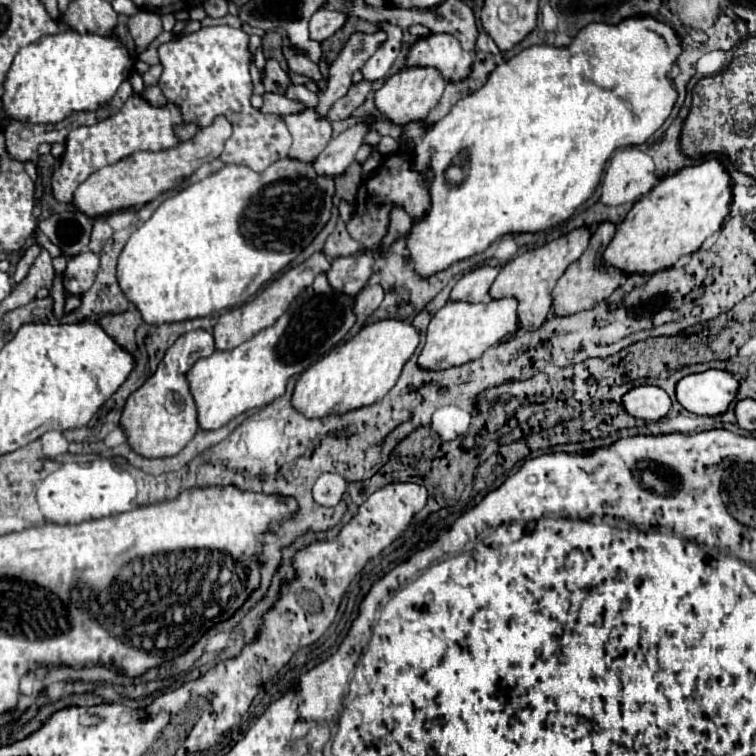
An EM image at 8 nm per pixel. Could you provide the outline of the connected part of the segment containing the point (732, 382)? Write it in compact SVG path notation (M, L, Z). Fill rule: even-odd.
M710 368L678 380L676 398L692 414L716 416L726 412L736 390L738 380L732 374Z

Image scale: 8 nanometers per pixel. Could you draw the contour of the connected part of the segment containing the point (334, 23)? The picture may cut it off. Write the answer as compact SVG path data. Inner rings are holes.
M326 8L318 10L310 18L310 38L322 42L328 36L332 36L336 30L340 30L346 22L346 14L340 12L330 12Z

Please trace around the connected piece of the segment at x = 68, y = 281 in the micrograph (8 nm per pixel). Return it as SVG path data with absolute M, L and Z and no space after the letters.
M90 250L78 254L78 258L72 258L64 272L64 290L74 296L80 296L84 290L88 290L94 284L98 266L100 258Z

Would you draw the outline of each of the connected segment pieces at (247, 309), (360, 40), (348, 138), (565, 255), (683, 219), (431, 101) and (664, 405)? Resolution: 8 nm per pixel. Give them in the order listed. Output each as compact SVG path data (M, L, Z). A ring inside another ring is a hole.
M316 252L316 254L312 254L308 260L304 260L302 264L290 268L290 270L284 272L280 278L276 278L274 282L270 282L254 300L242 304L242 312L240 312L240 306L238 306L238 308L232 308L232 310L226 310L226 312L218 318L218 322L216 322L216 326L214 326L214 342L216 342L216 348L218 348L218 350L232 350L234 346L240 346L242 342L250 340L250 338L252 338L254 334L258 334L260 330L272 326L272 324L286 312L286 308L290 306L290 302L292 302L304 288L308 288L308 286L314 282L314 278L316 278L318 274L326 272L328 268L330 268L328 258L326 258L322 252Z
M382 30L374 32L374 34L356 32L350 36L350 40L346 42L342 52L330 66L328 84L320 96L322 106L318 106L318 110L322 110L322 114L326 114L330 110L330 106L350 90L352 74L356 70L360 70L368 58L372 58L372 54L382 46L384 40L386 38L384 38Z
M358 122L358 124L350 126L346 132L332 138L330 144L326 146L326 150L322 150L322 154L314 160L318 174L330 174L330 176L342 174L354 160L358 148L362 146L362 140L368 132L370 132L370 126L366 122Z
M588 226L576 228L564 236L560 236L558 240L552 240L540 248L528 250L524 254L520 254L518 258L510 260L498 274L498 278L494 280L490 294L492 298L506 298L506 296L514 296L518 298L518 320L522 324L524 330L536 330L548 316L552 310L552 288L556 284L556 280L566 272L566 268L576 262L584 250L588 248L590 242L590 230Z
M704 160L686 166L662 178L650 194L642 196L624 222L618 226L614 242L606 248L606 262L626 274L654 274L674 266L682 256L700 248L700 244L722 228L732 210L732 178L716 160Z
M406 66L398 70L394 76L390 76L380 90L376 90L374 102L376 102L376 108L384 112L388 120L404 126L410 120L426 118L428 112L438 104L438 98L442 96L444 86L446 86L446 80L436 68L430 68L430 66L410 66L408 68Z
M636 386L622 396L624 410L642 420L660 420L670 410L668 394L658 386Z

